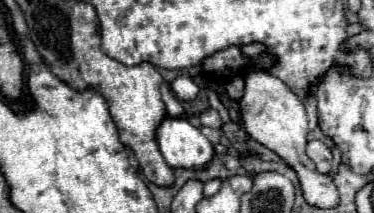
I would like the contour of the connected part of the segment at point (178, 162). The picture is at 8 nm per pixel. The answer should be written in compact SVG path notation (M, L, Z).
M167 114L159 122L155 136L159 150L171 168L199 170L213 158L211 142L187 118L173 118Z

